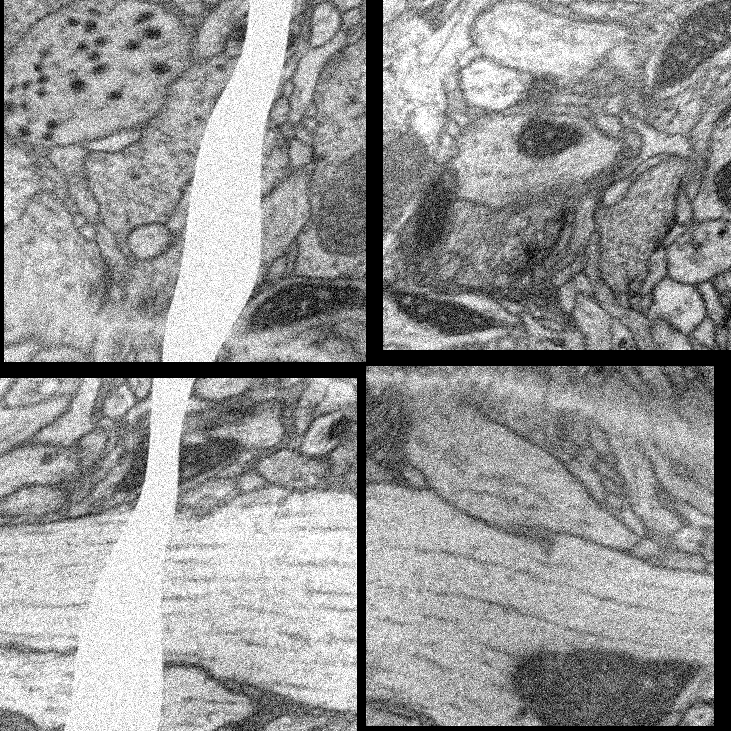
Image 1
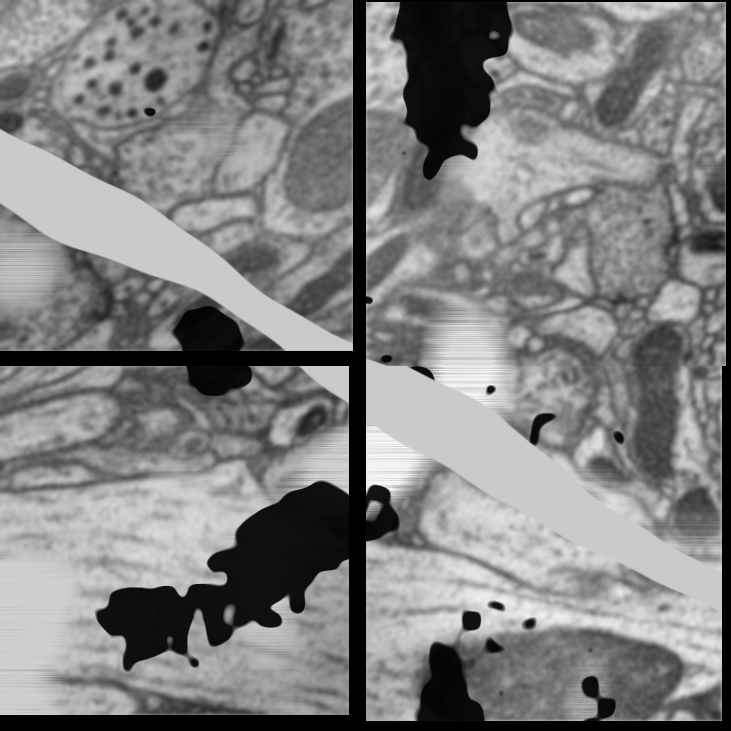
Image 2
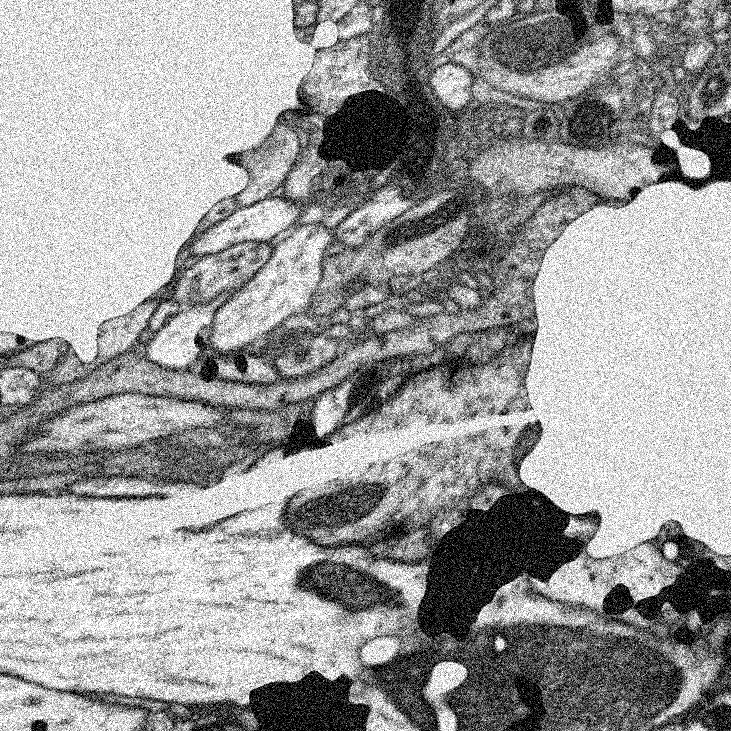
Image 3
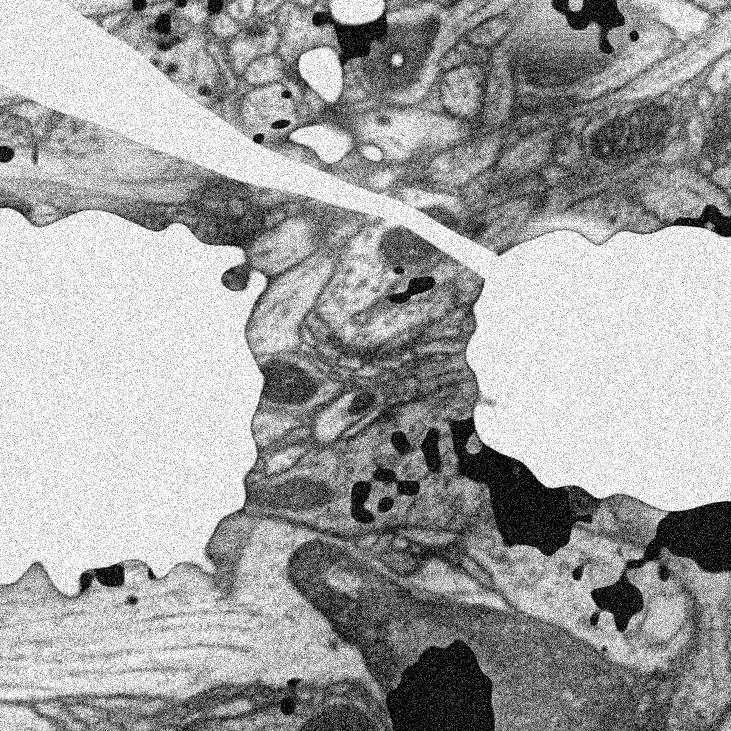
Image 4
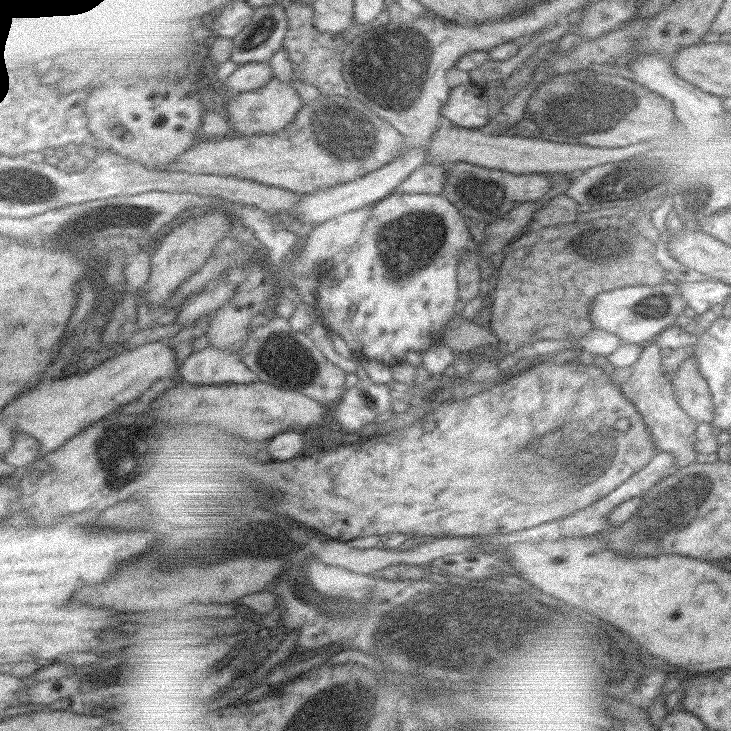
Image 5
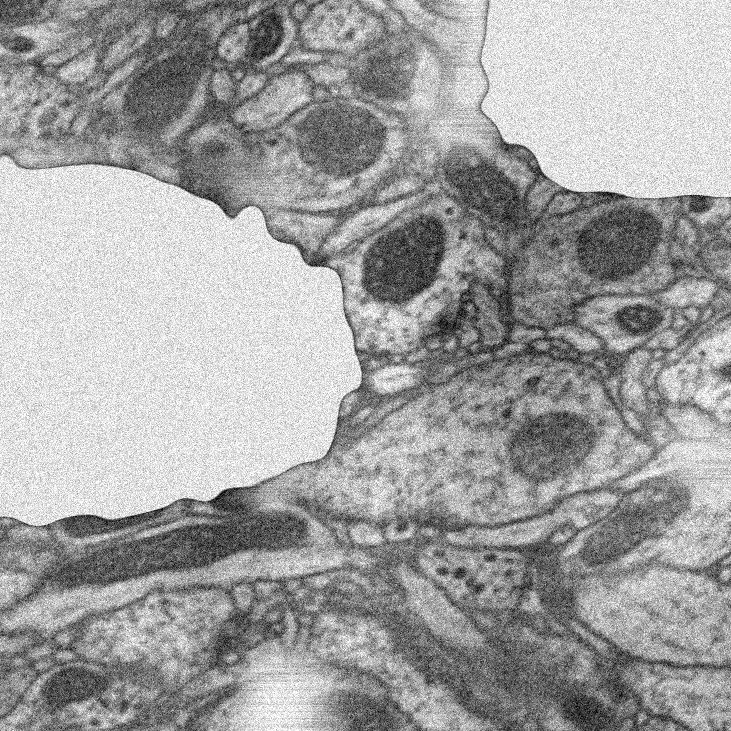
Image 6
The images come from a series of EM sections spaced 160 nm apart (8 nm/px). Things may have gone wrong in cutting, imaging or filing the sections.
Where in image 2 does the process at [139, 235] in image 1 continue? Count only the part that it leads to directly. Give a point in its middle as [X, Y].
[195, 218]

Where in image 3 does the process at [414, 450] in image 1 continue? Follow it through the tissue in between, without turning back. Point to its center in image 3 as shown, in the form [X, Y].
[619, 573]

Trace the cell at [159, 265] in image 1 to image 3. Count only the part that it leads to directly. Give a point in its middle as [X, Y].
[269, 154]

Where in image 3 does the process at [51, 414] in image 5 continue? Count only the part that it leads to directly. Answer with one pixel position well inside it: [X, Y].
[178, 345]

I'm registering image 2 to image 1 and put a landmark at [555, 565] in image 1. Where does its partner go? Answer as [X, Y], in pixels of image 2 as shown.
[524, 584]

